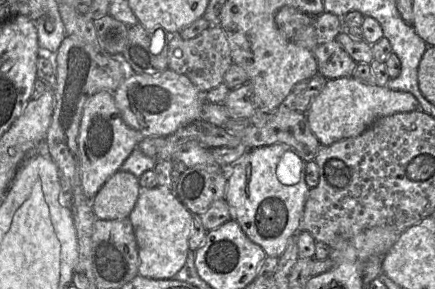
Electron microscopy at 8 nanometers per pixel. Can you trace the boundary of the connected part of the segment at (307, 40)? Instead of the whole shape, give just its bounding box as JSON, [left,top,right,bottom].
[275,6,357,79]

